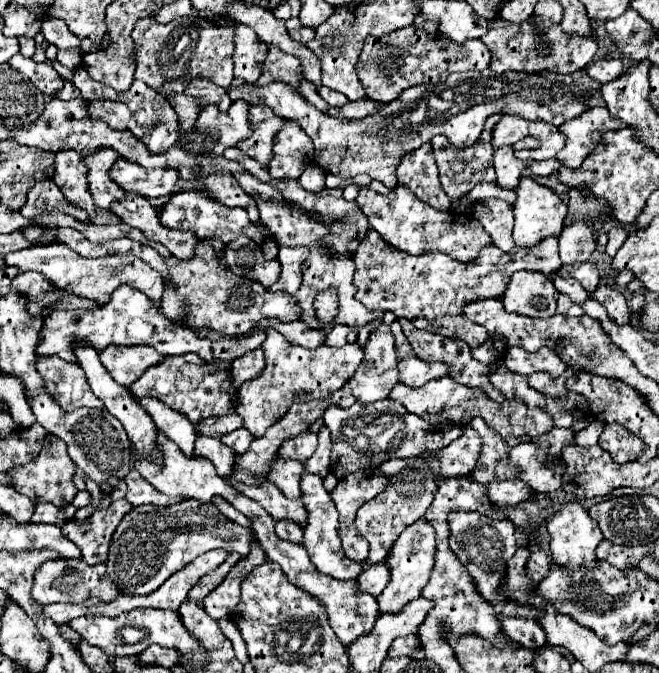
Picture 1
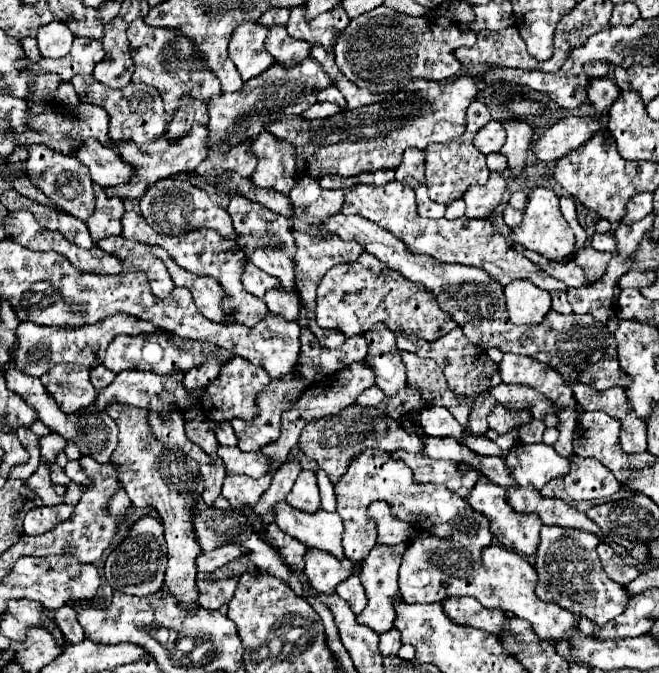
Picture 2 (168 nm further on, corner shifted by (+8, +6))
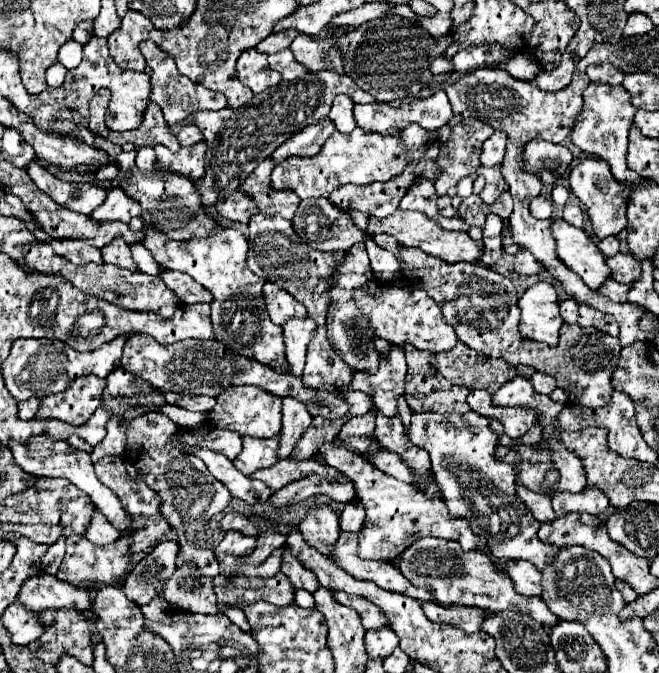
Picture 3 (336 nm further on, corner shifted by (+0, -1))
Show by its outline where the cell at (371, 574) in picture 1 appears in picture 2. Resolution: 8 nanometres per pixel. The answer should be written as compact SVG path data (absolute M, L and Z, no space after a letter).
M350 575L348 579L344 579L344 583L340 583L340 587L336 587L336 593L350 605L350 609L356 615L360 611L364 611L364 607L366 607L366 593L364 593L364 587L360 583L360 577Z

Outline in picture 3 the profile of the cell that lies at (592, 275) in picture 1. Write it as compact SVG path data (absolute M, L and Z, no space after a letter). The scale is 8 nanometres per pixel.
M616 254L614 258L606 260L606 266L610 268L610 278L622 284L632 282L632 278L640 276L640 266L634 264L636 260L630 254Z

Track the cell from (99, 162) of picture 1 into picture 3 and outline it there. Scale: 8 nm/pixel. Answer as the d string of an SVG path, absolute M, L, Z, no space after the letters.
M114 238L110 244L106 244L102 248L102 258L104 262L108 264L116 264L120 268L126 268L126 270L136 270L136 264L132 260L132 254L130 254L130 248L126 246L124 238Z

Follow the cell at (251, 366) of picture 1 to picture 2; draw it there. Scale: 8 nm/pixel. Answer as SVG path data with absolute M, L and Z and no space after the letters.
M236 357L228 363L224 363L224 367L220 369L220 375L216 377L216 381L208 387L208 391L204 393L204 415L210 421L216 423L224 423L230 419L244 419L244 421L252 421L256 419L258 411L256 411L256 397L260 395L260 391L264 391L264 387L268 387L270 379L266 375L266 371L262 367L254 367L252 363L248 363L242 357Z

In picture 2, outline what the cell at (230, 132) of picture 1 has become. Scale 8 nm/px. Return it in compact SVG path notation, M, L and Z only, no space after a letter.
M194 125L190 129L190 133L186 137L182 137L178 143L172 143L168 139L158 139L158 141L152 141L152 143L144 143L144 145L138 145L138 143L126 143L122 149L120 149L120 159L124 159L124 163L128 163L136 175L128 181L128 183L122 183L122 185L116 185L116 187L104 187L104 191L110 195L110 197L120 197L120 199L136 199L140 197L148 185L164 179L164 177L172 177L172 175L182 175L182 173L188 173L188 171L194 171L204 159L206 159L206 153L208 153L208 129L204 125Z

